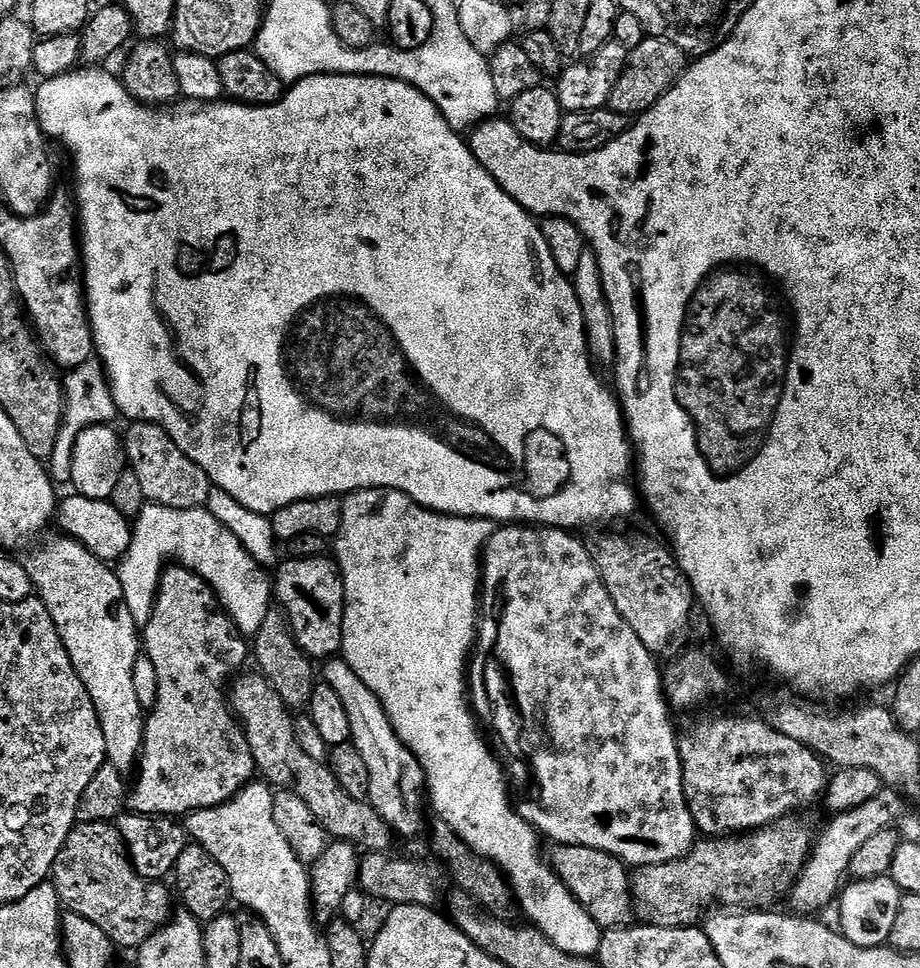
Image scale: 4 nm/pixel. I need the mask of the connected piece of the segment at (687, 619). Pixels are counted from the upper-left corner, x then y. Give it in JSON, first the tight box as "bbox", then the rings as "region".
{"bbox":[587,530,697,654],"region":[[[600,530],[597,536],[587,537],[588,552],[614,606],[618,606],[618,614],[622,614],[630,630],[638,634],[638,642],[653,654],[661,654],[687,630],[692,620],[692,608],[697,607],[696,595],[692,593],[690,582],[684,577],[676,557],[663,543],[660,545],[652,536],[627,536],[624,532],[612,531],[616,530]]]}

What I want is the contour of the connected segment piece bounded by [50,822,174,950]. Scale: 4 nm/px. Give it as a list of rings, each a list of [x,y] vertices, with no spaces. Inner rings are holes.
[[[112,822],[106,824],[77,823],[72,833],[66,838],[54,862],[50,883],[58,890],[60,903],[67,911],[81,915],[89,922],[94,922],[94,925],[98,926],[120,950],[122,948],[139,949],[140,945],[146,943],[160,927],[168,923],[174,912],[174,907],[172,908],[174,896],[169,885],[158,880],[147,880],[136,873],[122,834]]]

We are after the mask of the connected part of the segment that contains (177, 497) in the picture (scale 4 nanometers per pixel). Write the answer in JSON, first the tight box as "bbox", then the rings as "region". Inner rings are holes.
{"bbox":[122,422,214,508],"region":[[[132,422],[127,426],[128,433],[125,431],[122,436],[126,464],[138,474],[145,501],[171,508],[205,507],[214,487],[206,470],[202,470],[198,462],[186,458],[186,454],[174,446],[174,438],[170,438],[162,426],[143,422]]]}

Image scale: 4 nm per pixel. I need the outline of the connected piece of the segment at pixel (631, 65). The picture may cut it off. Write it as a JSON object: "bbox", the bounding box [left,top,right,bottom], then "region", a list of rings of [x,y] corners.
{"bbox":[608,36,689,118],"region":[[[648,36],[642,46],[629,51],[628,65],[622,72],[622,78],[618,78],[618,86],[614,86],[614,94],[610,94],[608,107],[629,118],[639,117],[653,108],[680,81],[680,77],[688,71],[689,63],[689,53],[674,46],[674,42],[666,38]]]}

